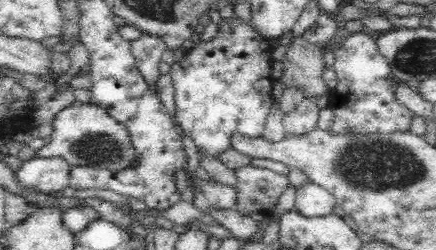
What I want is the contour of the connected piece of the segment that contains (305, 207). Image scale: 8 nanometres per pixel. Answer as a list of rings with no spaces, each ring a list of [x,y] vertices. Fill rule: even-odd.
[[[313,180],[296,188],[295,208],[304,216],[326,216],[333,213],[336,199]]]

